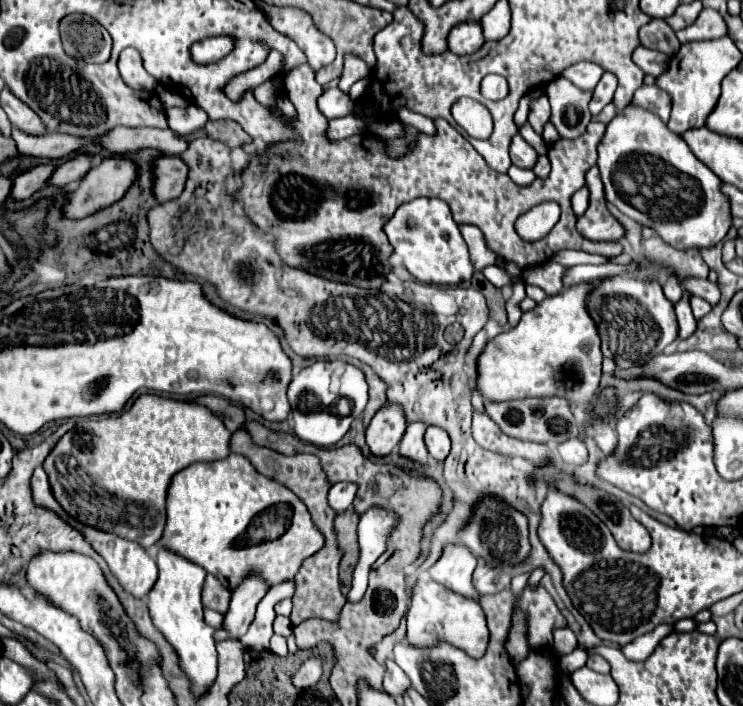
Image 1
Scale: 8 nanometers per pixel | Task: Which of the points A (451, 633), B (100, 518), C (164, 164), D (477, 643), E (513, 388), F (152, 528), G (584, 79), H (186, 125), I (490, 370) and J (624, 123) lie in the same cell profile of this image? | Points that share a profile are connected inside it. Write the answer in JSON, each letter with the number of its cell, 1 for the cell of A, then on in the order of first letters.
{"A":1,"B":2,"C":3,"D":1,"E":4,"F":2,"G":5,"H":6,"I":4,"J":7}

